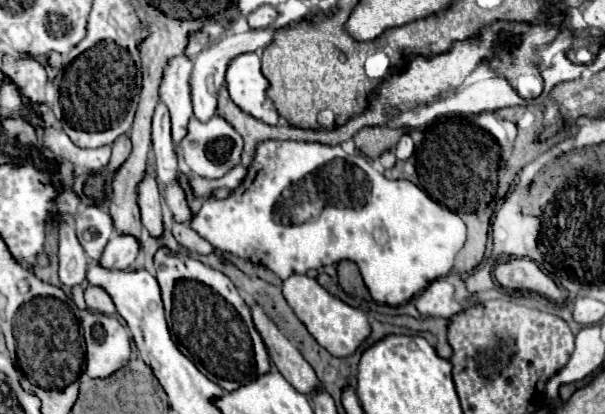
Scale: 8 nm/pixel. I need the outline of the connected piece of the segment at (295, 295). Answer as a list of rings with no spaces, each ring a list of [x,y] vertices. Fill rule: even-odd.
[[[294,274],[288,280],[284,280],[282,290],[284,290],[288,304],[294,308],[296,316],[306,324],[306,328],[318,340],[318,344],[324,346],[332,356],[338,356],[338,358],[352,356],[372,332],[370,322],[360,308],[352,308],[346,302],[342,302],[340,298],[332,296],[314,278]]]

